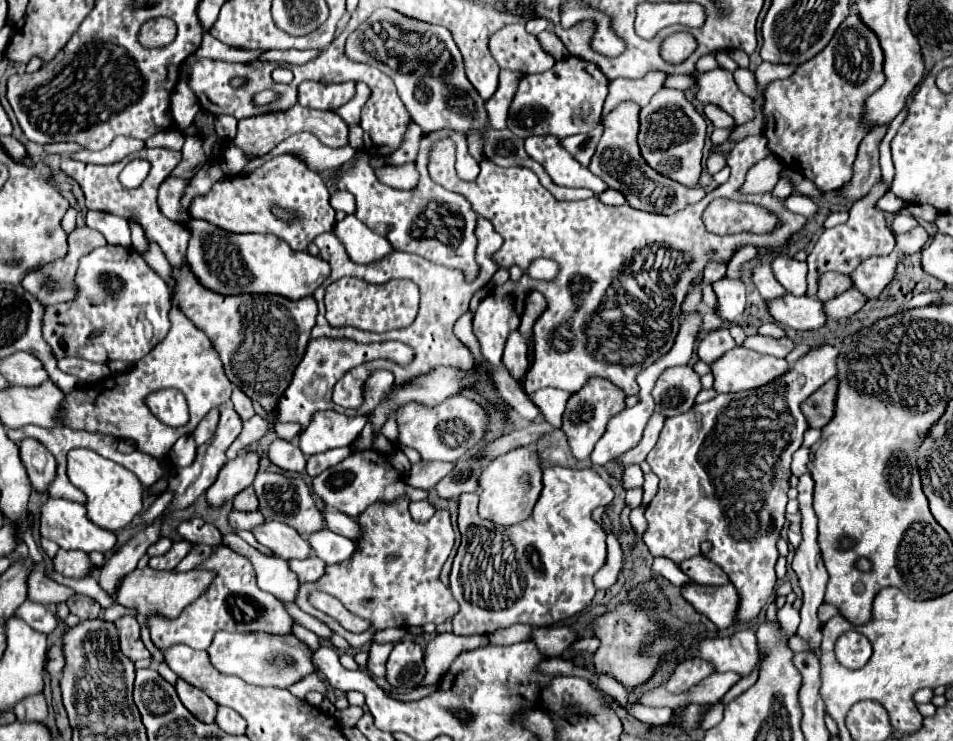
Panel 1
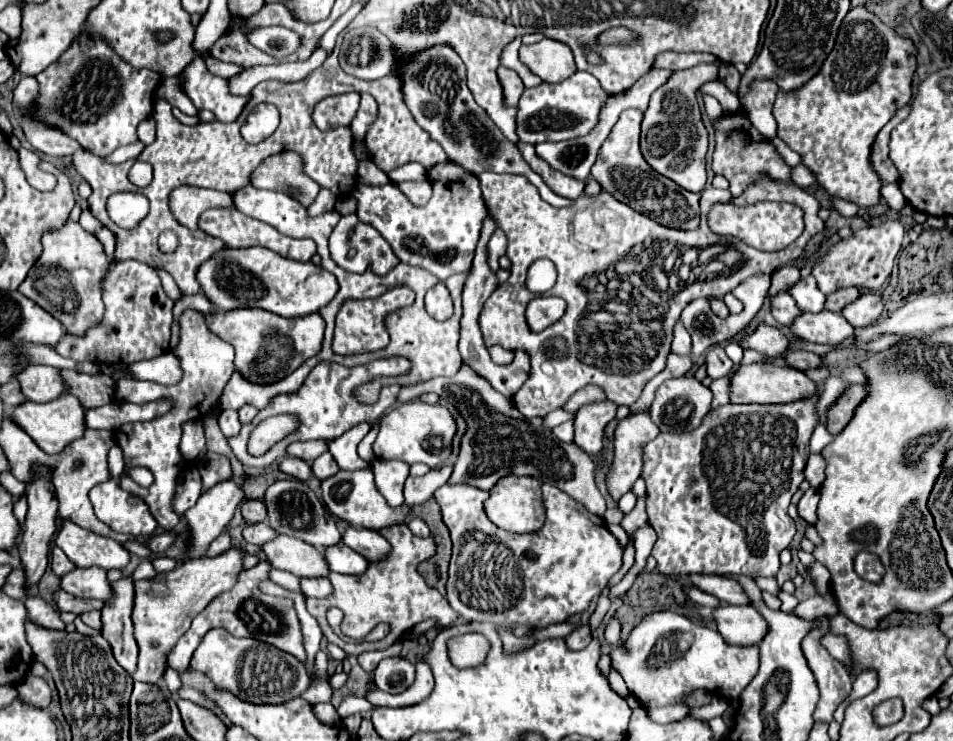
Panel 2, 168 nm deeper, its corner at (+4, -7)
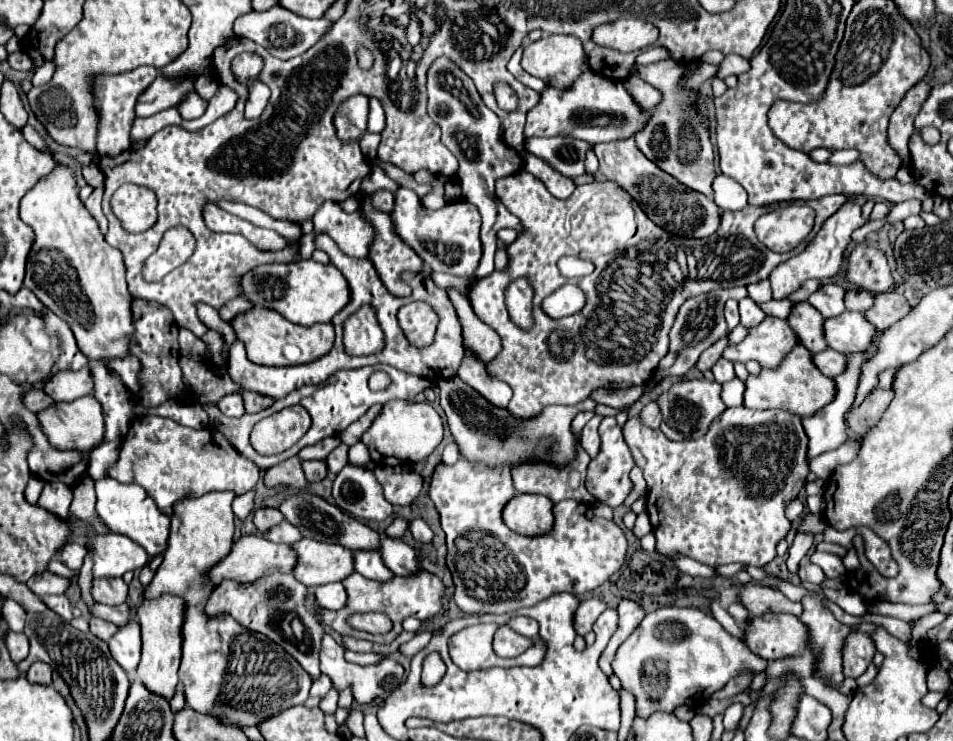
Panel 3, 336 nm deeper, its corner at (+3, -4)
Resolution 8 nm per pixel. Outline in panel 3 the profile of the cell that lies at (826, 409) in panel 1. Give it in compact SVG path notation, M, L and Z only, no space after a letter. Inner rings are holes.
M875 389L865 401L863 405L859 405L857 409L853 409L847 415L847 425L851 429L851 433L863 435L867 433L883 415L883 411L889 407L889 403L893 401L895 393L893 391L885 391L885 389Z

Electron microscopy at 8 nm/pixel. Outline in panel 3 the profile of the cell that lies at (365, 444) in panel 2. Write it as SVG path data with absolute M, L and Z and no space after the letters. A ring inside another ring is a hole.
M361 441L355 443L355 445L349 449L349 463L351 463L351 465L357 465L357 467L363 467L363 465L369 463L369 451L367 451L367 447L365 447Z

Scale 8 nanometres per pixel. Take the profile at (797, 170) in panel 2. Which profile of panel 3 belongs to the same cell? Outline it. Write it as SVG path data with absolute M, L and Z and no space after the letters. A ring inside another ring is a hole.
M854 149L834 151L828 159L831 165L847 165L855 162L859 158L859 152Z

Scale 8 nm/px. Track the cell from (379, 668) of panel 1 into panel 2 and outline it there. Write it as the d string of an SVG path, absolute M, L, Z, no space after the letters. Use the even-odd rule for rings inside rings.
M392 644L390 648L380 650L380 652L364 652L364 654L360 654L360 656L358 656L358 664L360 664L366 672L374 672L382 658L388 658L388 656L400 654L400 650L402 650L402 646L400 646L400 644ZM396 650L398 650L398 652L396 652Z

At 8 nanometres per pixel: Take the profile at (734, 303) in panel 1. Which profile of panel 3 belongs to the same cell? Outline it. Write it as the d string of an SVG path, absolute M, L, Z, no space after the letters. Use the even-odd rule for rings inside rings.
M745 297L745 299L739 301L739 313L741 313L741 325L747 327L747 329L757 327L757 325L767 317L767 315L755 305L755 301L749 299L749 297Z

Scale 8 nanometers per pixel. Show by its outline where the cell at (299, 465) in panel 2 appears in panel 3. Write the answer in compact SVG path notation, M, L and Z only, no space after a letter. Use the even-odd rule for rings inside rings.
M303 461L303 471L305 471L305 477L311 483L323 481L327 477L327 473L329 473L325 461Z

